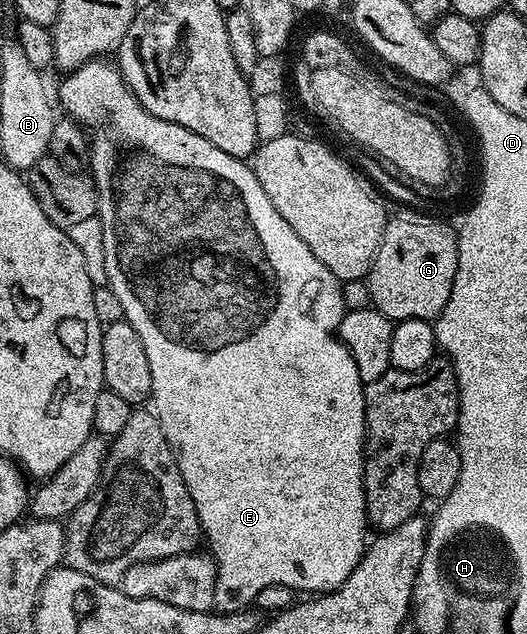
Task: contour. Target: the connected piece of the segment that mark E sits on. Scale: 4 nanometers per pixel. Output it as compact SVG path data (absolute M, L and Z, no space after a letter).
M105 59L88 61L86 65L80 65L78 69L62 76L65 78L62 79L61 86L57 89L57 95L55 91L55 97L57 101L61 100L62 107L69 112L66 114L71 115L72 120L76 121L78 125L87 127L91 134L87 169L91 174L93 186L97 189L97 216L103 223L103 259L107 259L108 286L115 291L115 295L119 295L119 303L123 303L125 320L131 327L135 327L135 331L139 331L139 339L143 339L143 351L147 351L147 364L151 366L151 391L153 392L151 409L156 413L159 423L163 427L163 435L175 455L179 475L183 475L183 483L195 503L195 511L197 518L201 521L204 540L206 542L209 540L207 549L213 562L217 565L213 609L219 613L239 613L242 609L250 608L256 602L259 591L263 591L263 587L268 585L282 585L300 592L302 589L305 592L302 594L305 595L331 593L353 574L367 548L367 536L365 537L365 529L367 530L365 516L365 385L359 379L359 371L355 371L355 359L351 359L351 351L347 351L347 347L337 336L339 323L347 312L341 294L342 282L338 281L335 275L331 275L331 271L327 271L327 267L323 267L323 263L319 263L319 259L315 259L315 255L311 255L311 247L307 247L307 243L303 243L303 239L299 239L299 235L295 235L295 231L291 231L291 223L287 223L287 219L283 219L283 215L279 215L279 211L275 211L275 203L271 203L271 199L267 199L267 191L263 191L263 187L259 187L259 179L242 158L227 155L227 151L219 151L219 147L215 147L215 143L207 143L207 139L195 135L195 131L187 131L187 127L179 127L174 121L164 121L151 116L138 103L137 96L130 91L129 84L123 79L121 70L117 68L116 64L109 62L108 65L107 62L108 60Z

